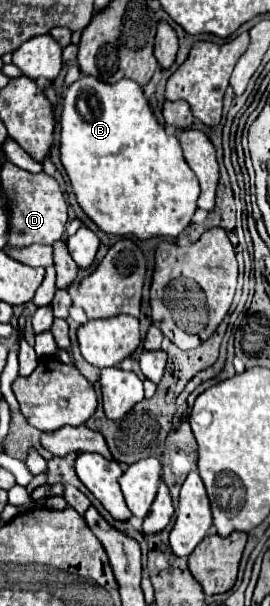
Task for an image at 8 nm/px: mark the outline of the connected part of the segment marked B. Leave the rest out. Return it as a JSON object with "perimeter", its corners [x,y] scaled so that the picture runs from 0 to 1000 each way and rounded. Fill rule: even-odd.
{"perimeter":[[[300,125],[241,149],[226,188],[226,267],[263,297],[270,320],[307,350],[396,386],[544,396],[574,389],[656,393],[730,347],[737,300],[678,261],[656,224],[626,224],[567,191],[522,142],[493,132],[389,139]]]}

